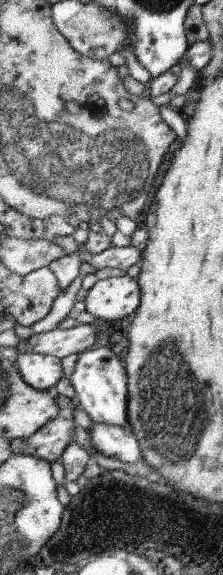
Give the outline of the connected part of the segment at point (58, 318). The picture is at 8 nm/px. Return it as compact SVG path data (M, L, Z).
M77 276L69 287L60 291L57 299L52 303L51 311L41 321L29 327L34 334L48 332L59 327L59 323L69 316L73 305L76 304L77 293L81 289L81 282L84 277Z

